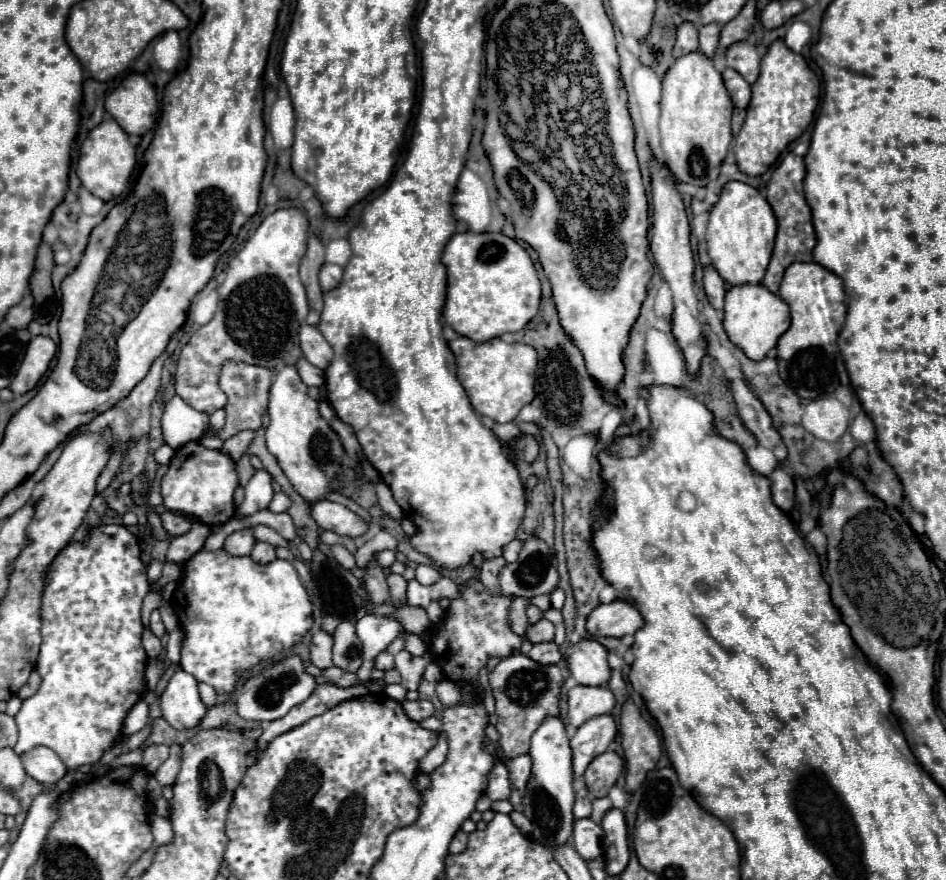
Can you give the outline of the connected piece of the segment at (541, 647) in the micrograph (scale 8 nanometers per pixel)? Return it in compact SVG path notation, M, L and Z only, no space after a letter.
M554 641L548 643L536 643L530 651L530 659L534 659L540 665L556 665L562 661L560 647Z

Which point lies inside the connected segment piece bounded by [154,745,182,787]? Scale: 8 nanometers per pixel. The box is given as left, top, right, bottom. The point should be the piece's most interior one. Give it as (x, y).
(166, 775)

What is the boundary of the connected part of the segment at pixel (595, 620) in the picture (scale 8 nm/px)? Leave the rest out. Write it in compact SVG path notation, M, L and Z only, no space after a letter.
M612 601L606 605L598 605L586 623L590 635L608 635L608 637L624 637L634 635L644 625L640 611L628 601Z

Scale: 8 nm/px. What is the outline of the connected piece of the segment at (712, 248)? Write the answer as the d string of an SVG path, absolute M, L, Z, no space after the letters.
M740 181L726 183L720 201L712 207L706 245L714 269L730 285L758 285L762 283L776 239L776 219L768 201L750 185Z

